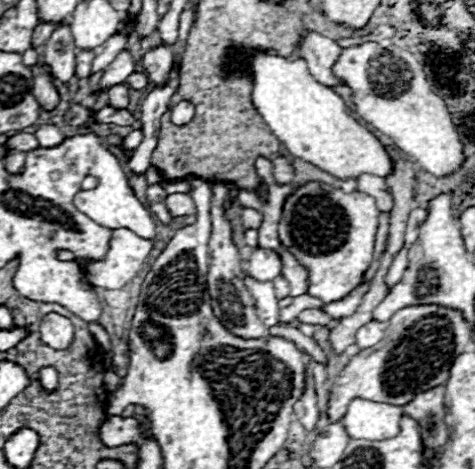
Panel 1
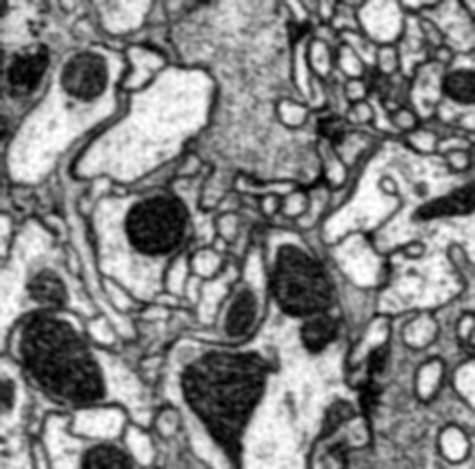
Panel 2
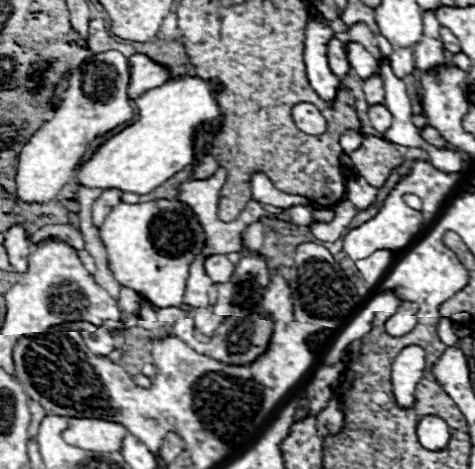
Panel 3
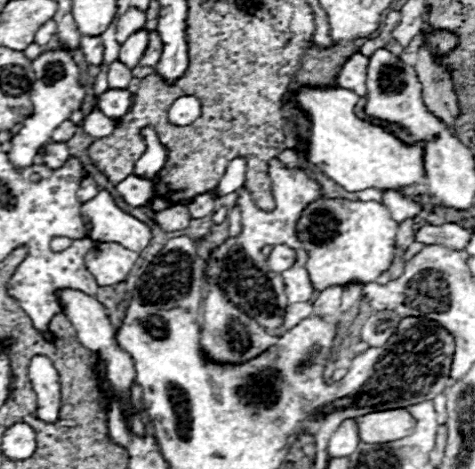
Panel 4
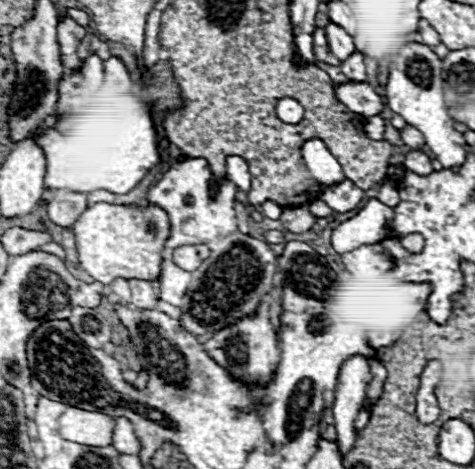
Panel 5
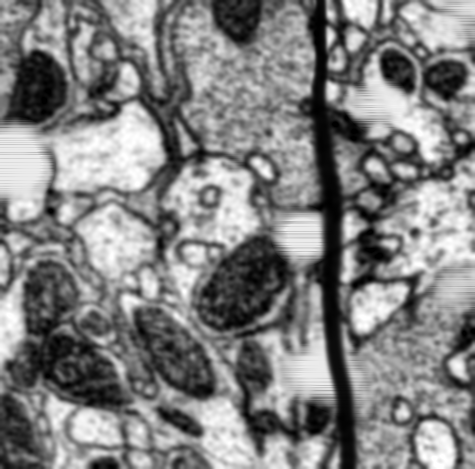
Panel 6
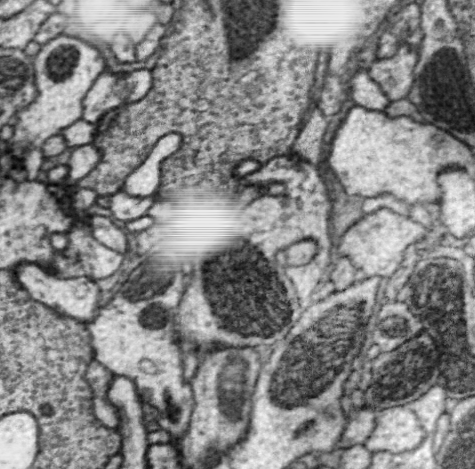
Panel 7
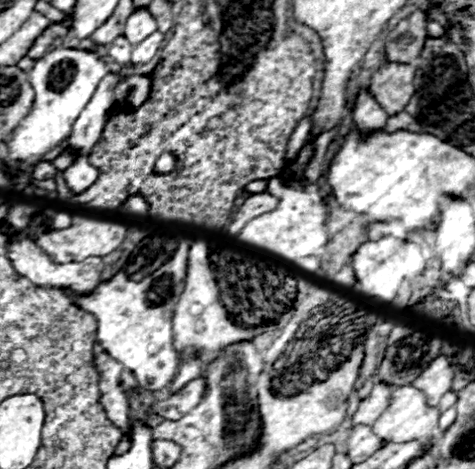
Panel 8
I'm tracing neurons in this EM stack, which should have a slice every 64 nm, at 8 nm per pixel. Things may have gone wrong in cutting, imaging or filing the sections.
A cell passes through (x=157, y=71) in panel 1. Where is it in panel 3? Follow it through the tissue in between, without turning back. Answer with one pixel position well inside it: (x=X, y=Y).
(x=337, y=62)

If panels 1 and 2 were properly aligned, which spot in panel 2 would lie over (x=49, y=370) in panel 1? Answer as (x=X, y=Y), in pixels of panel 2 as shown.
(x=425, y=370)

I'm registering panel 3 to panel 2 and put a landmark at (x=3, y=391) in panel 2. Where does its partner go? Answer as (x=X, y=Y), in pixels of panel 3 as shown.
(x=1, y=399)

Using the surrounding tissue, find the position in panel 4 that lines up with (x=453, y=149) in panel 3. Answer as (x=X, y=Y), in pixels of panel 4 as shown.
(x=46, y=136)

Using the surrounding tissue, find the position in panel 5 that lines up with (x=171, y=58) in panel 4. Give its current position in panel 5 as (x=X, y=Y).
(x=303, y=58)

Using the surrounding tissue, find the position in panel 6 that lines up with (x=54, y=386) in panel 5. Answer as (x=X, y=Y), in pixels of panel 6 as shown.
(x=66, y=385)

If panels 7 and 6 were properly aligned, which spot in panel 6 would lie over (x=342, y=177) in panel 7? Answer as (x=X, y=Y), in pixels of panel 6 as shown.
(x=147, y=175)

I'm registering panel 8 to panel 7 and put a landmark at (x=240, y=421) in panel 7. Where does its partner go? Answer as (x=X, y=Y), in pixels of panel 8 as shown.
(x=243, y=410)

